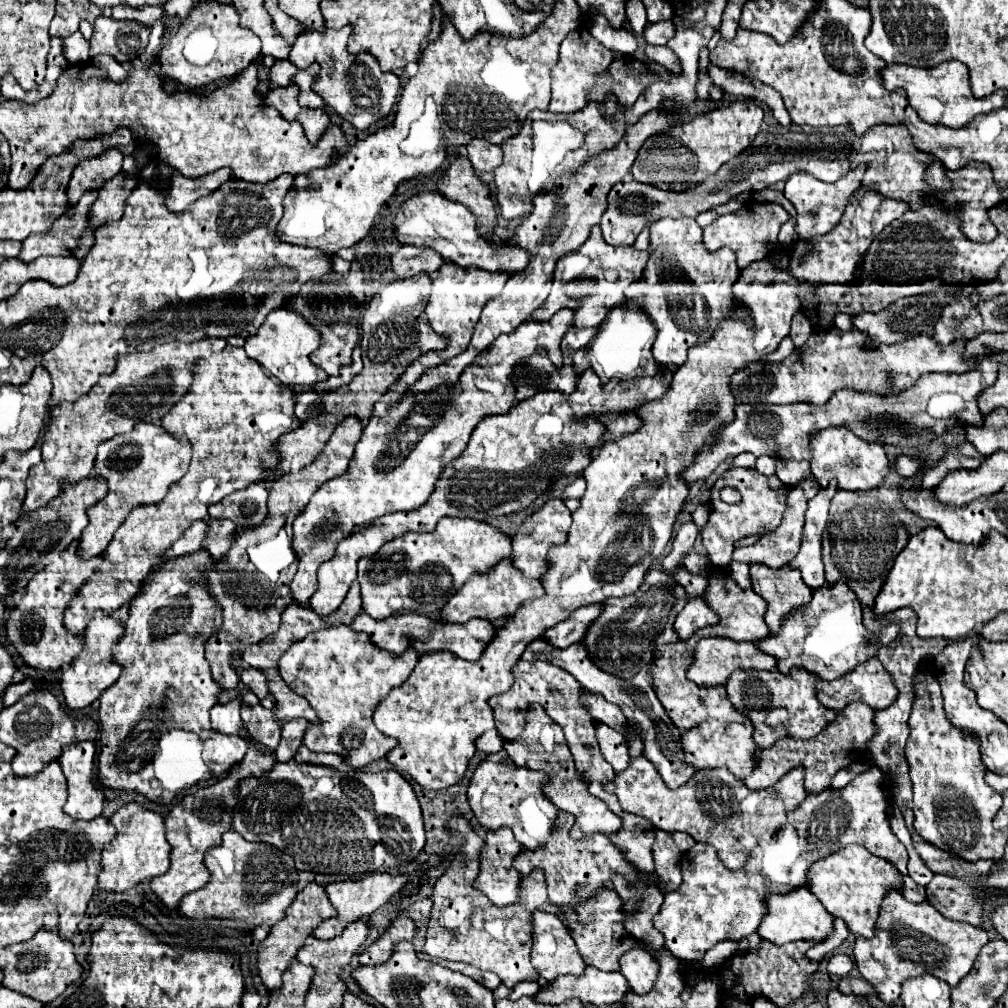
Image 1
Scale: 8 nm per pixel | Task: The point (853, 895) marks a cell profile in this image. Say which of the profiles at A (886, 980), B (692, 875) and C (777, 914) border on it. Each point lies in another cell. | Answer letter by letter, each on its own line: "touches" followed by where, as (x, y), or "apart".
A: touches (877, 916)
B: touches (860, 846)
C: touches (820, 902)

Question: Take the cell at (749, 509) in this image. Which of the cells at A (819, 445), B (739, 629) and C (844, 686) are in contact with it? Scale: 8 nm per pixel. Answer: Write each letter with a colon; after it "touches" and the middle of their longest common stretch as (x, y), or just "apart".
A: apart
B: touches (719, 566)
C: apart

